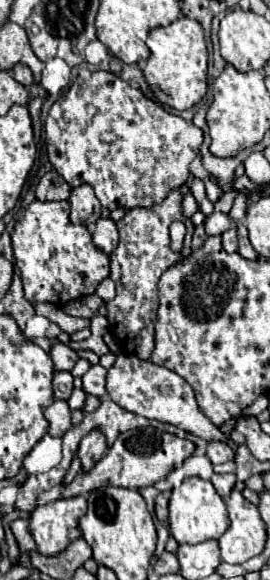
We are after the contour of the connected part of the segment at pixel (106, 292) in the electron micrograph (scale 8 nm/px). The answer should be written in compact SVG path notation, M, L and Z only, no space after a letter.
M104 279L104 281L98 285L96 295L98 295L102 301L110 301L110 299L116 295L116 289L114 289L112 279Z

